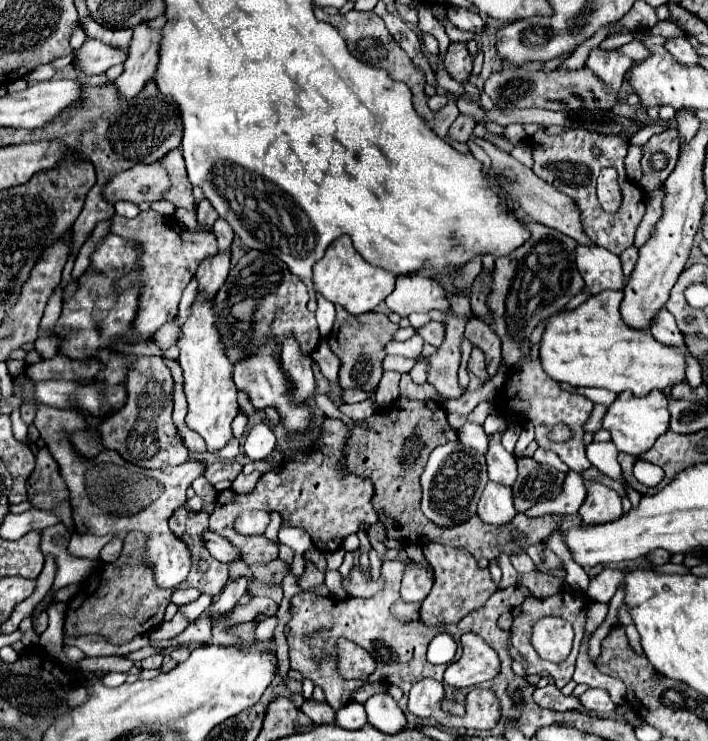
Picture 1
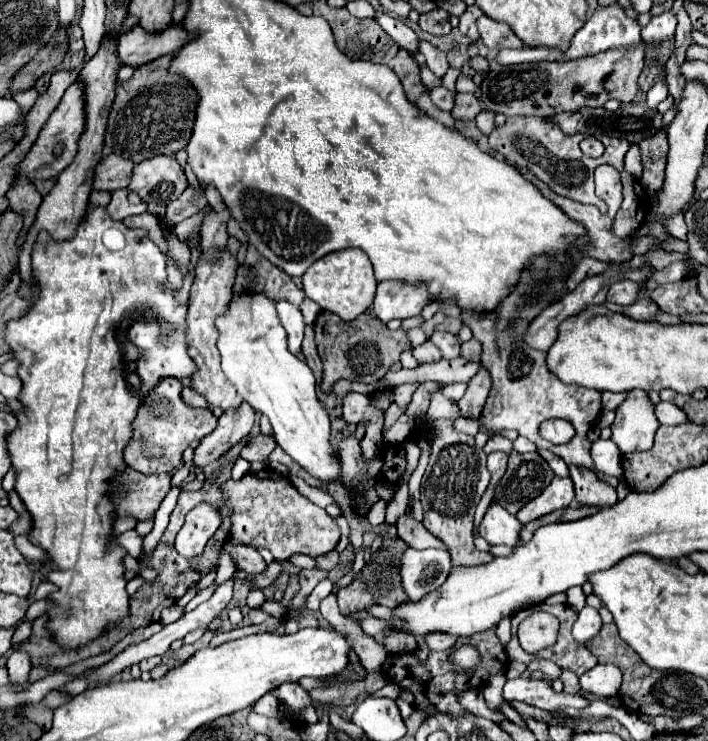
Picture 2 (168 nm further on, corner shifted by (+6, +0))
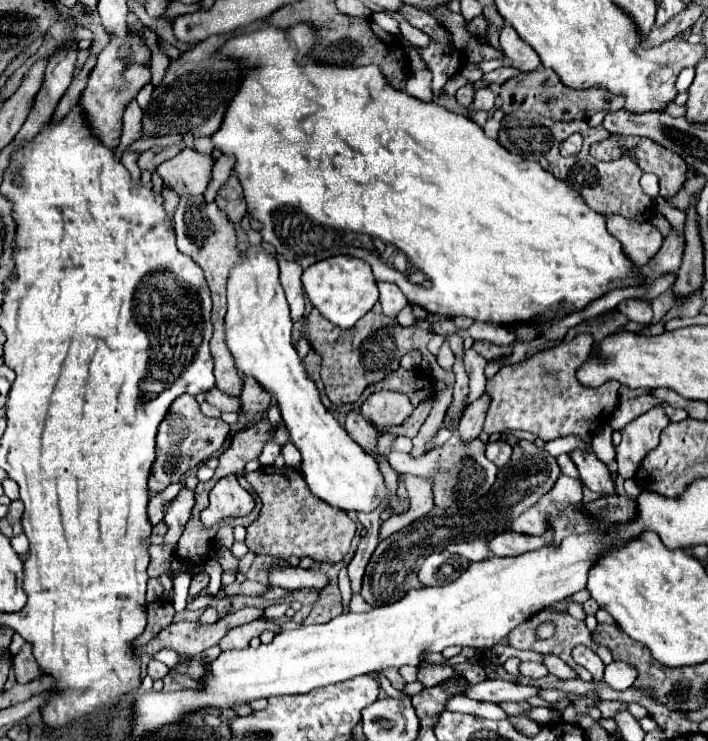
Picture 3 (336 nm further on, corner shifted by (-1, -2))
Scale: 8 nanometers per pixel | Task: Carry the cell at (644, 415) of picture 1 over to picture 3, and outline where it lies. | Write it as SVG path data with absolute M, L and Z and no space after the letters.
M654 406L620 430L622 442L616 446L616 464L622 478L634 478L638 466L642 466L642 458L658 446L660 432L668 424L670 420L662 406Z

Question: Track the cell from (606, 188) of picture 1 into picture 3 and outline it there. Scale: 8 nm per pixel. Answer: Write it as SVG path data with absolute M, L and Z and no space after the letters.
M606 216L608 218L608 232L622 242L626 256L642 268L648 264L662 246L662 234L650 222L632 222L622 216Z

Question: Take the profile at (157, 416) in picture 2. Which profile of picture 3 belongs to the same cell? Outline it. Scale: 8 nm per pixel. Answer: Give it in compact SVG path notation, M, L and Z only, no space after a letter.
M182 394L180 398L174 400L170 406L170 412L162 420L156 436L156 462L152 466L150 474L150 490L152 492L162 492L174 482L182 482L182 478L200 462L210 458L220 446L224 444L226 436L230 432L230 426L224 420L216 418L206 418L200 412L198 402L190 394Z

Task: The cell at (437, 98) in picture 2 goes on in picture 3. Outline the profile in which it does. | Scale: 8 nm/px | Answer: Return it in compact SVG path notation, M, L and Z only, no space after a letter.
M466 84L466 86L462 86L462 88L456 92L458 104L462 104L462 106L466 106L466 108L472 104L472 98L474 98L474 86L472 86L472 84Z

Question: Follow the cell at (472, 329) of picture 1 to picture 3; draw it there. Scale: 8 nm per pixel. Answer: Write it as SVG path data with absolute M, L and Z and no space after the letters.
M486 394L468 406L468 410L464 412L464 416L460 420L460 426L458 426L462 442L472 442L472 440L476 440L480 436L484 416L486 416L486 408L488 408Z

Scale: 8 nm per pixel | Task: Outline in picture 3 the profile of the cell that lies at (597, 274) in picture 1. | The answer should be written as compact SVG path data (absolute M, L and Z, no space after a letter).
M622 300L618 306L616 306L622 314L626 314L632 322L638 322L638 324L652 324L652 308L650 308L650 302L646 300Z

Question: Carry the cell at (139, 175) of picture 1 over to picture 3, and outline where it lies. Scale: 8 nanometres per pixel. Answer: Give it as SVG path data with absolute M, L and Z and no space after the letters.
M184 148L172 160L162 162L156 172L168 182L178 194L204 194L212 180L214 158L194 148Z

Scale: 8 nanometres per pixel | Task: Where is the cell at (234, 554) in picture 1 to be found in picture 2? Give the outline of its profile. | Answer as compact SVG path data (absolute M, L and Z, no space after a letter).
M225 542L223 550L233 558L237 572L247 572L247 574L261 574L265 570L265 562L261 554L253 546L245 544L233 544Z

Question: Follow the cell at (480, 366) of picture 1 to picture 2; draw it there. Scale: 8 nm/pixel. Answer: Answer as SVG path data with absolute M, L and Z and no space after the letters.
M469 340L469 342L463 342L461 344L461 358L465 360L471 360L471 362L479 362L481 358L481 344L477 340Z

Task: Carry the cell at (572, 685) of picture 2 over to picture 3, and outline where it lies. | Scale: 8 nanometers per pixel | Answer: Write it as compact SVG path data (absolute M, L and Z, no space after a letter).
M546 654L544 660L542 660L542 664L544 664L544 666L548 668L548 672L554 674L554 676L560 676L560 678L574 678L574 676L576 676L576 672L570 670L570 668L568 668L562 660L558 660L556 656Z

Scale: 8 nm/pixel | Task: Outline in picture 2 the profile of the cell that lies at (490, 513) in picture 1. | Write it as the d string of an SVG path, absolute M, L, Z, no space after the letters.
M491 502L479 524L479 536L483 536L491 546L505 544L513 548L519 540L519 530L521 522L505 508L499 508L499 504L495 502Z

